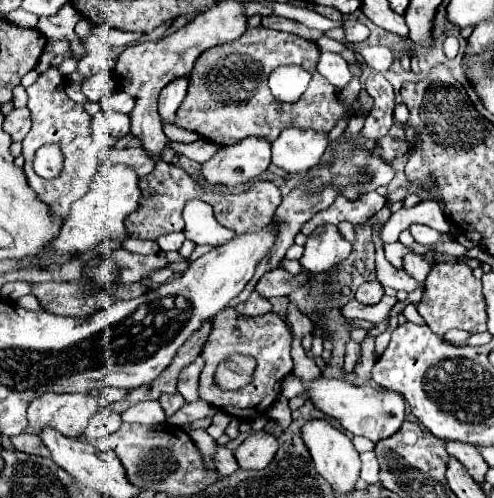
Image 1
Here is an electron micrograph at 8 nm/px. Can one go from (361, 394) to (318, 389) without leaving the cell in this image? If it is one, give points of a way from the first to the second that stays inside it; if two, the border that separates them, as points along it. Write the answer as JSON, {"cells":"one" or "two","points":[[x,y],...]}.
{"cells":"one","points":[[340,393]]}

